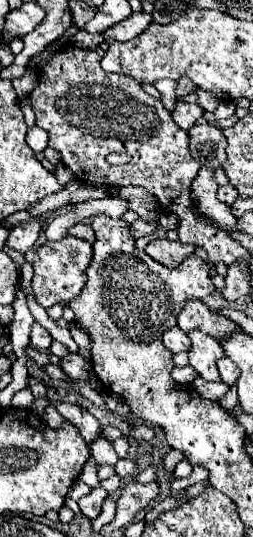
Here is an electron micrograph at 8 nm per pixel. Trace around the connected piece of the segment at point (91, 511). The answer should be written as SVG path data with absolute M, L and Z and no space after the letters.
M102 486L92 488L92 492L90 492L88 496L84 496L84 498L78 502L82 514L88 516L90 520L94 520L94 518L100 514L100 506L102 506L102 502L104 502L106 496L108 496L108 492L106 492Z

